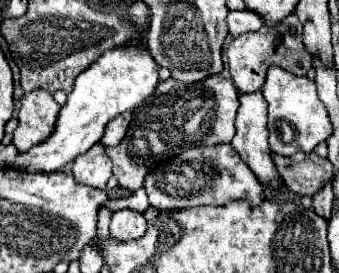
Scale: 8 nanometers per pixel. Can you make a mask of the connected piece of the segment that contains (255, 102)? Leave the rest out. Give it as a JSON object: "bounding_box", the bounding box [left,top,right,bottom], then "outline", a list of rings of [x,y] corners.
{"bounding_box":[233,92,283,190],"outline":[[[253,92],[253,94],[239,94],[239,112],[237,112],[237,120],[235,120],[235,128],[237,134],[233,138],[233,148],[239,152],[239,156],[243,158],[243,162],[253,170],[253,174],[259,178],[263,188],[271,188],[281,190],[283,188],[283,178],[277,174],[275,162],[271,158],[271,150],[267,144],[267,102],[263,100],[261,92]]]}

